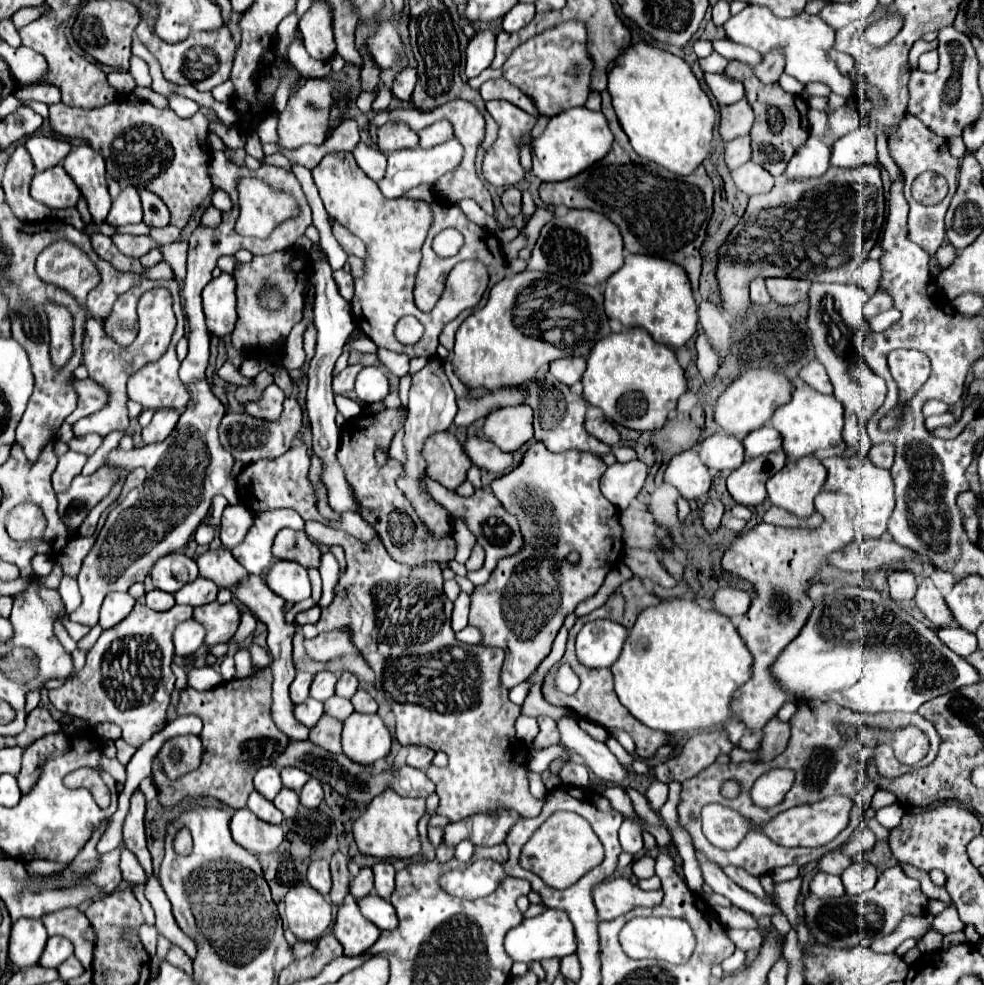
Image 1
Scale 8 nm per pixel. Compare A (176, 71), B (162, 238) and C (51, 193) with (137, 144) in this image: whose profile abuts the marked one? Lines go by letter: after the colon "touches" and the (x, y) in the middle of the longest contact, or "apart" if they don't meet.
A: apart
B: touches (175, 226)
C: apart

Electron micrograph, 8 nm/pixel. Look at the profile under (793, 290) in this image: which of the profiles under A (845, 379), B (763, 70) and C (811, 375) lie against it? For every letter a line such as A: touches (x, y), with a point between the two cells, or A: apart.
A: touches (809, 290)
B: apart
C: apart

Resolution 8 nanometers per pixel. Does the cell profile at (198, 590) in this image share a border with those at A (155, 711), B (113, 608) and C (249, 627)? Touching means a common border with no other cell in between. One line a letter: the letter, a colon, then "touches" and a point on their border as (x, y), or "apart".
A: touches (184, 604)
B: apart
C: apart

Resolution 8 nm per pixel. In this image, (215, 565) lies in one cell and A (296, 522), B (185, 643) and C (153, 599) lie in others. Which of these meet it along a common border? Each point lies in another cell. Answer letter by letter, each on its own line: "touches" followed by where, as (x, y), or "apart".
A: touches (238, 562)
B: apart
C: apart

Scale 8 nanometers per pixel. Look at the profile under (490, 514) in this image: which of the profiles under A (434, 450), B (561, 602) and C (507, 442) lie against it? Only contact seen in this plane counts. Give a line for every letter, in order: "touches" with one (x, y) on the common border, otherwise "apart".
A: touches (440, 483)
B: touches (519, 530)
C: apart

